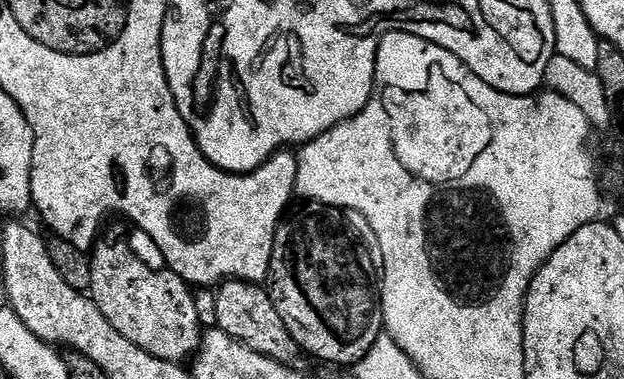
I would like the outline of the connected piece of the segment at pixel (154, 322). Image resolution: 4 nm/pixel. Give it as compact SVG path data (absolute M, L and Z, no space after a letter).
M100 239L90 253L89 263L90 298L117 334L162 360L187 362L198 353L201 327L192 285L170 270L154 272L119 240Z

